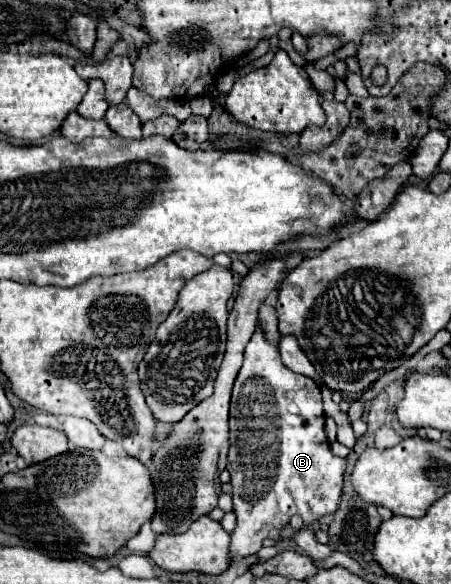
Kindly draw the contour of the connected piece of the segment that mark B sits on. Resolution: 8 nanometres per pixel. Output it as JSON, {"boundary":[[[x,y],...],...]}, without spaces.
{"boundary":[[[256,329],[246,347],[244,365],[236,377],[230,403],[230,453],[226,469],[232,475],[230,483],[234,487],[234,513],[238,519],[236,529],[230,533],[232,555],[246,557],[258,553],[266,537],[280,541],[282,527],[296,513],[300,513],[304,525],[312,525],[322,515],[336,511],[342,495],[346,459],[336,457],[330,451],[330,443],[324,431],[324,419],[322,395],[314,379],[298,375],[284,367],[278,357],[278,349],[264,339],[264,333],[260,329]]]}

